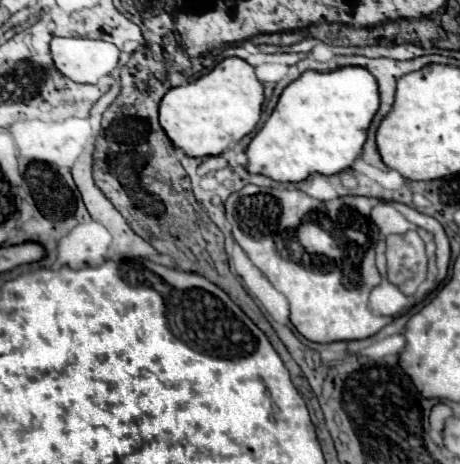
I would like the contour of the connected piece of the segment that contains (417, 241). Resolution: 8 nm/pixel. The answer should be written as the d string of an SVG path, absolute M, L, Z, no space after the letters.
M417 232L387 236L387 278L407 296L415 294L427 274L425 244Z

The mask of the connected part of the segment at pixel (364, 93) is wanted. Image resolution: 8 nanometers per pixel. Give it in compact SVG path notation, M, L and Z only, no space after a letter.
M339 68L333 72L305 72L293 80L279 96L279 102L263 128L247 146L247 166L251 174L263 174L277 182L301 182L309 174L337 174L349 168L361 154L367 128L379 108L377 82L365 68Z

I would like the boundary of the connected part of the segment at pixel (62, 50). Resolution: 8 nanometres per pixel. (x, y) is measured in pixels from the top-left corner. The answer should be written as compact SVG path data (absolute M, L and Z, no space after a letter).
M53 38L49 46L55 68L73 82L97 84L119 62L117 46L103 40Z

